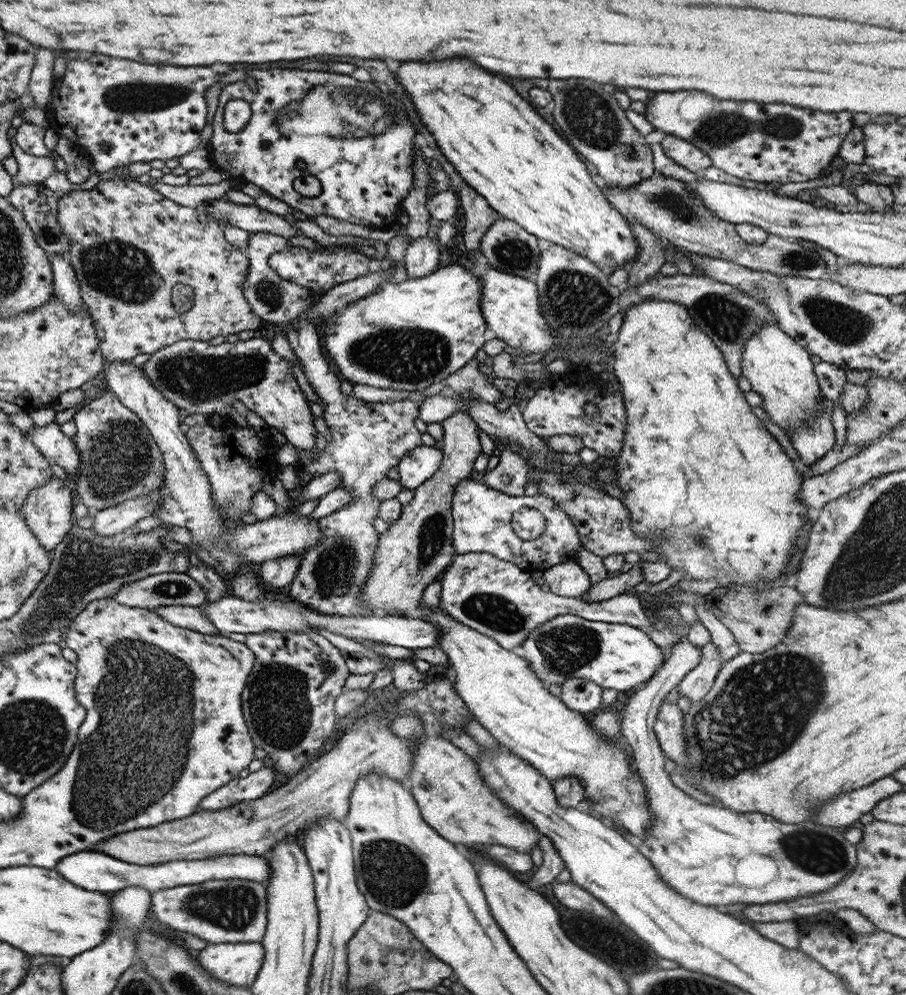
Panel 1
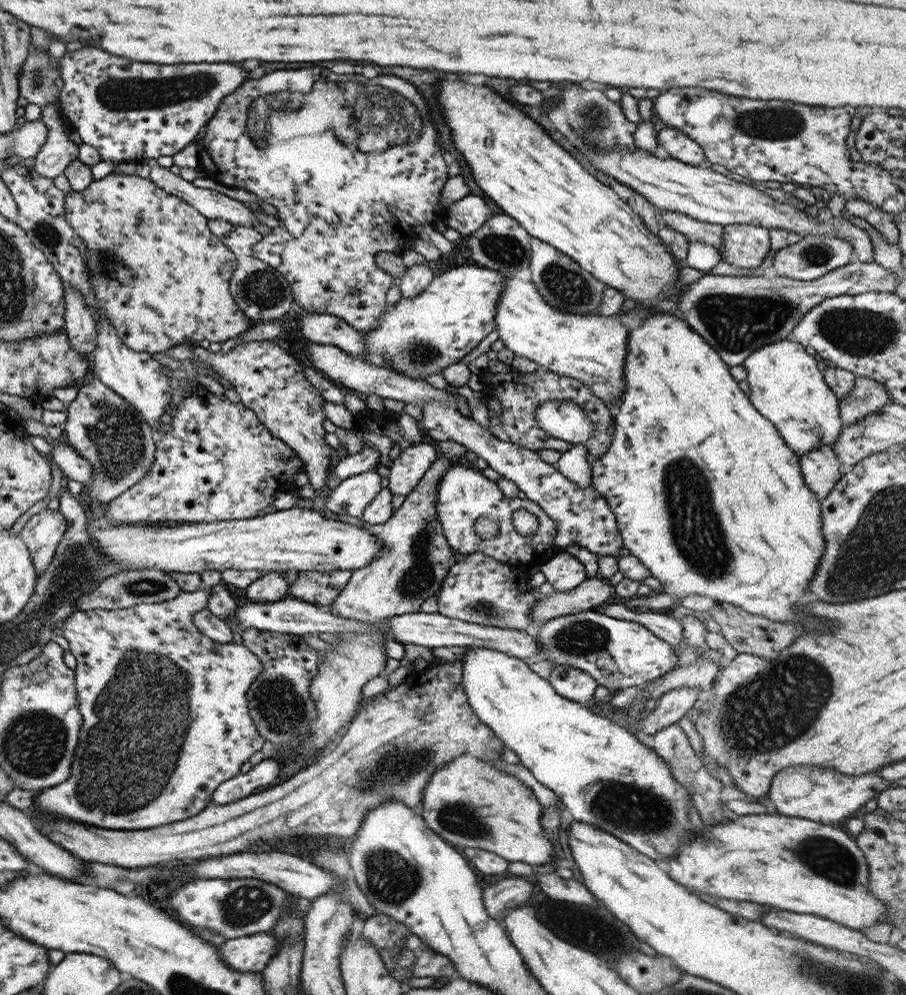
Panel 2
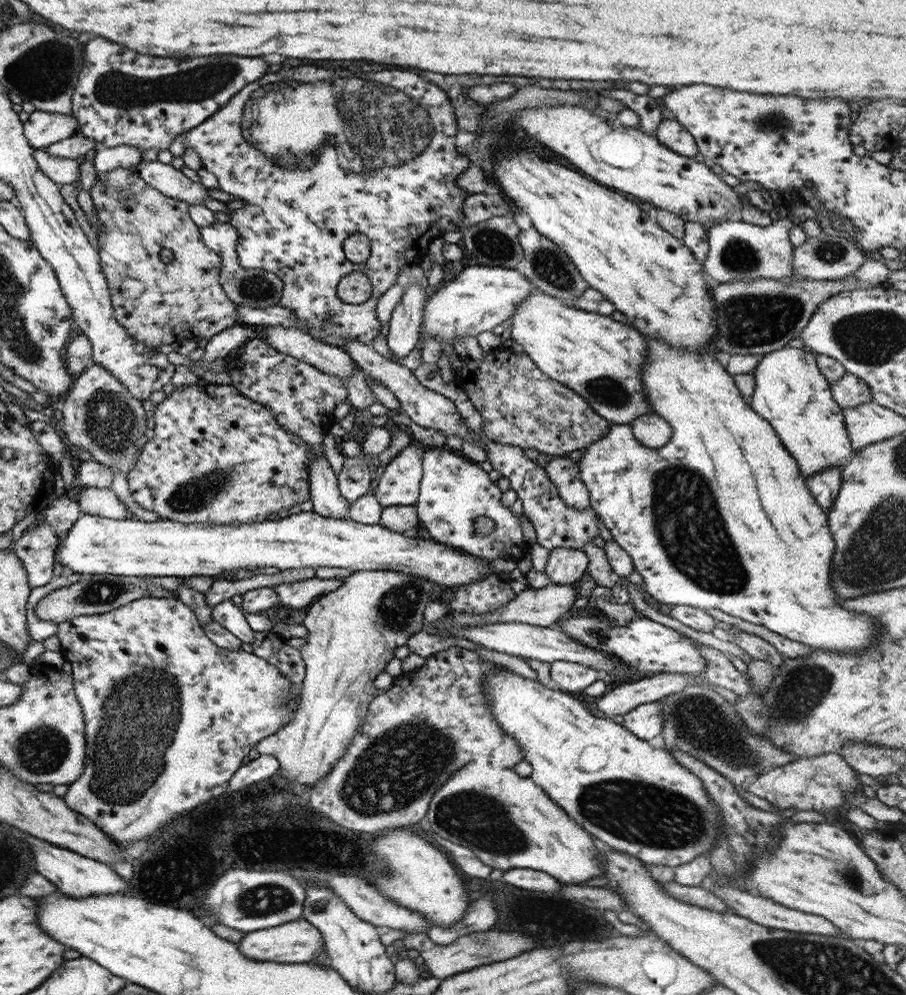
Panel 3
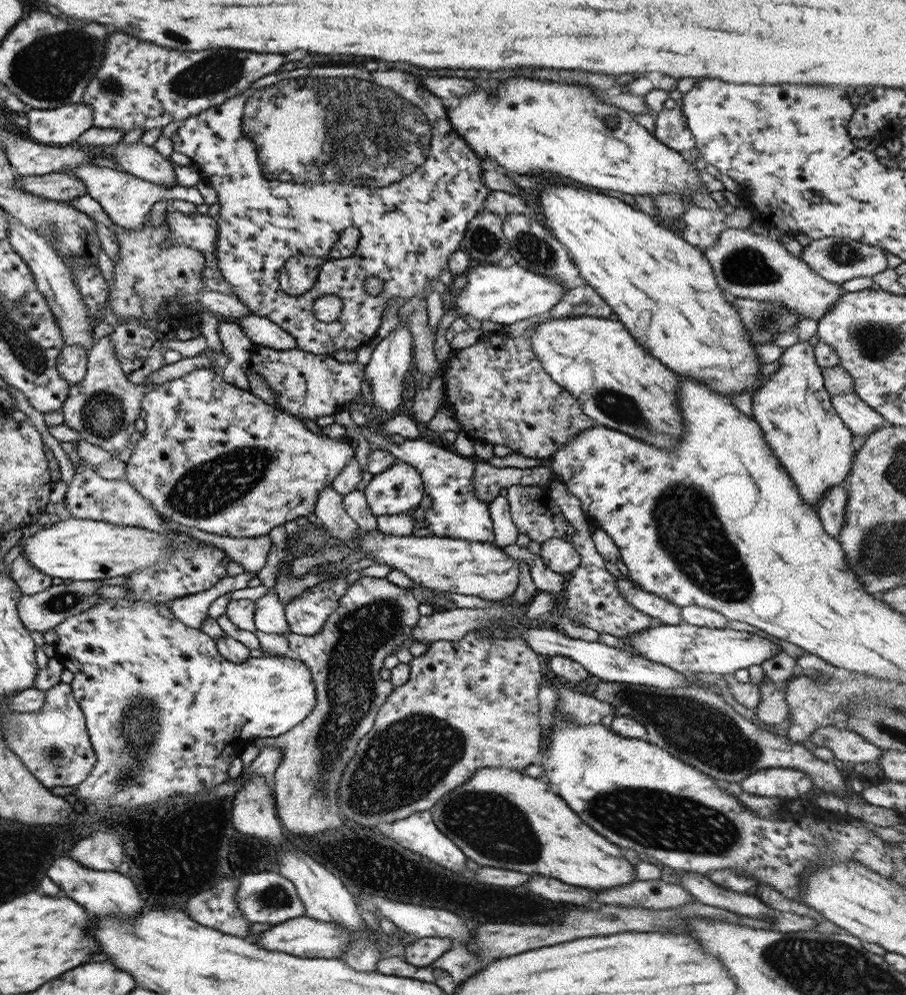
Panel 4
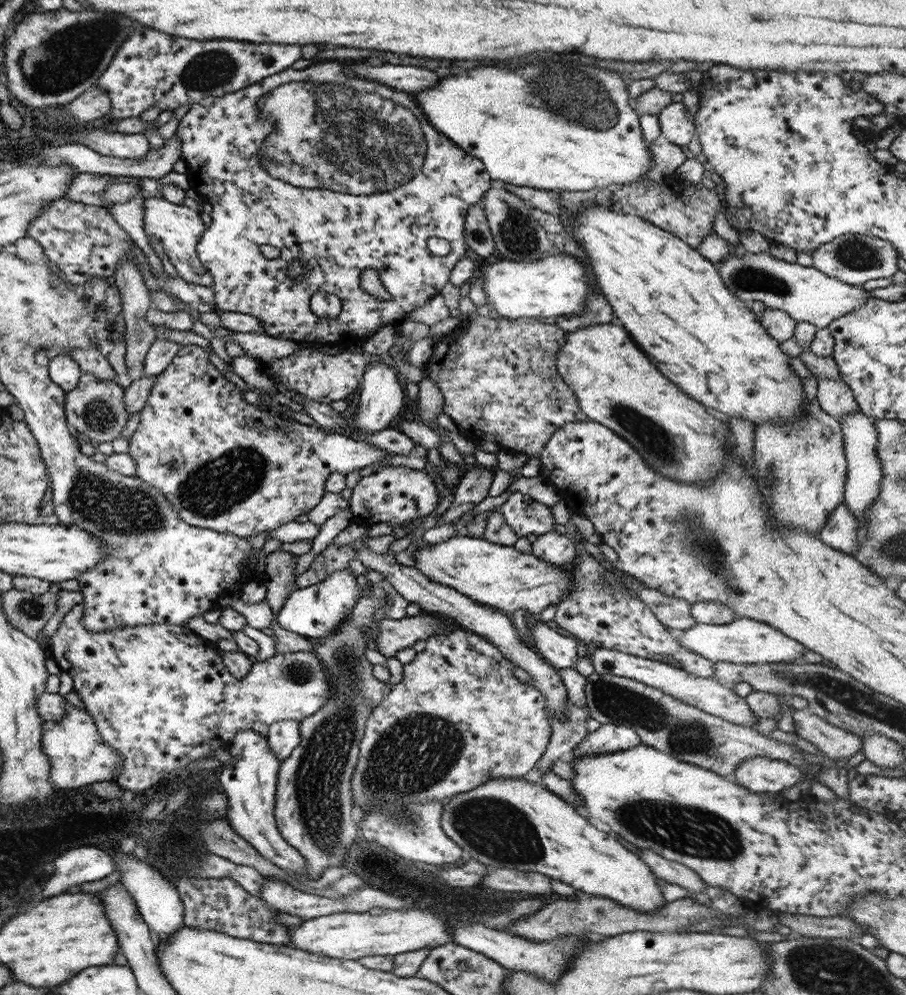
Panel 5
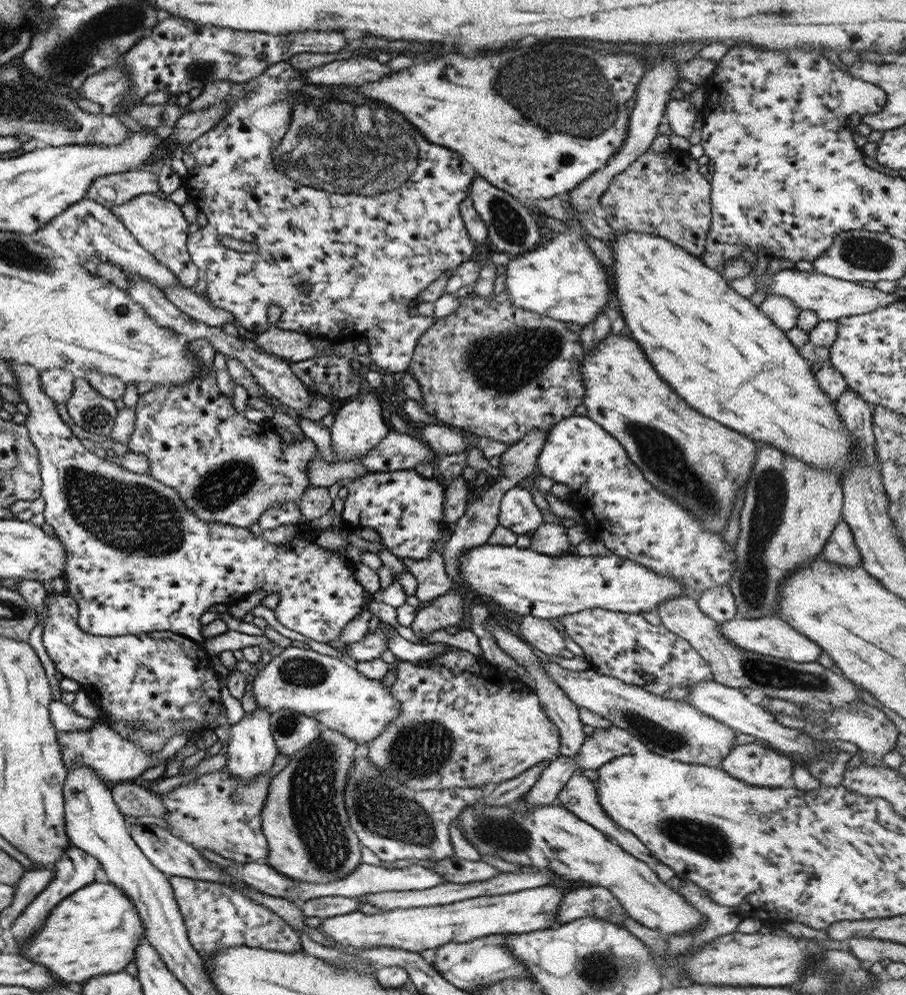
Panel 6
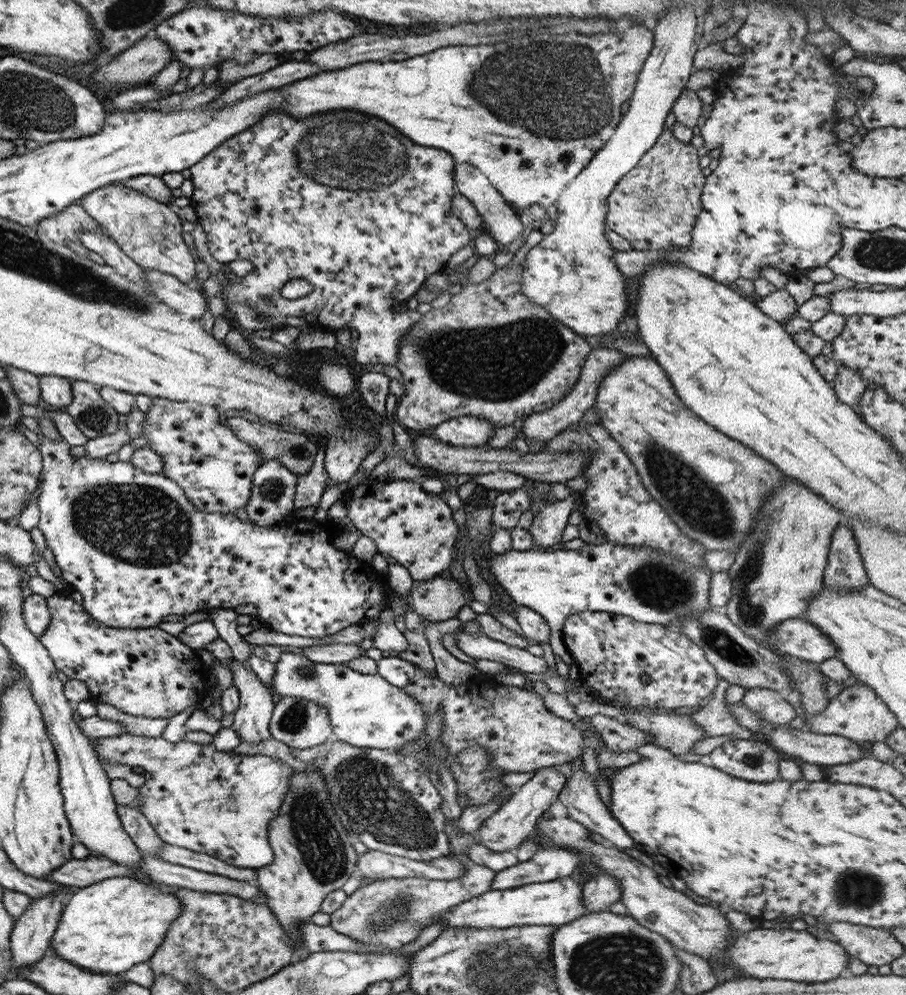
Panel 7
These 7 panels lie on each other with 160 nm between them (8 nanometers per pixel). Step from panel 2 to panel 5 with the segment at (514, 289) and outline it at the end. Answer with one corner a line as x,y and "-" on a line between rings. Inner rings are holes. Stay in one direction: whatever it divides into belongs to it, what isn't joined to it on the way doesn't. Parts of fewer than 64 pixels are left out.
609,323
579,327
564,334
563,346
557,354
556,371
572,390
585,417
626,440
654,471
682,483
709,480
724,467
724,456
732,452
733,439
728,424
710,416
704,406
669,382
645,356
619,326

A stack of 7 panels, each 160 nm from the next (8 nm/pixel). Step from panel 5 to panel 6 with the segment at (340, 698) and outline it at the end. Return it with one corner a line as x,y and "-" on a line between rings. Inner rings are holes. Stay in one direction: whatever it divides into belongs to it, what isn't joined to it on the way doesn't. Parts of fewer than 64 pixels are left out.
322,725
317,738
299,752
290,755
285,768
272,776
269,792
260,812
260,830
268,848
264,861
277,873
299,882
325,884
347,876
361,862
361,844
347,822
347,811
343,806
343,789
353,765
355,746
354,740
338,730

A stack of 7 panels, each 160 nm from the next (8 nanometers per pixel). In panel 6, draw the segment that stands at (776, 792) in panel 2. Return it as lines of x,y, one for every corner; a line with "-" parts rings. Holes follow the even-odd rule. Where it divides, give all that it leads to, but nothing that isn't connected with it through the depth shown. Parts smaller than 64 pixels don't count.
750,742
734,745
719,766
720,770
725,770
729,776
745,784
777,788
785,780
791,779
793,764
789,756
768,746

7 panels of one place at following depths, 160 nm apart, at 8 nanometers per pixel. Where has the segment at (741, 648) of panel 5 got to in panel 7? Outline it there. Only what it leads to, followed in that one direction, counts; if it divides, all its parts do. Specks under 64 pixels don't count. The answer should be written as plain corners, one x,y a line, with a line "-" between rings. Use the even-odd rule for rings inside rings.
801,617
777,624
768,632
766,642
783,654
815,665
836,656
831,641

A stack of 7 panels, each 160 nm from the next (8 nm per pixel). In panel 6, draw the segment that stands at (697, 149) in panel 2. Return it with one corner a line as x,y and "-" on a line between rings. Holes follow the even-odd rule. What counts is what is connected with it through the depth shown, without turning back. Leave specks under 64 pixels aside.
689,98
669,99
664,106
664,119
675,136
687,138
693,130
693,122
703,112
696,112

